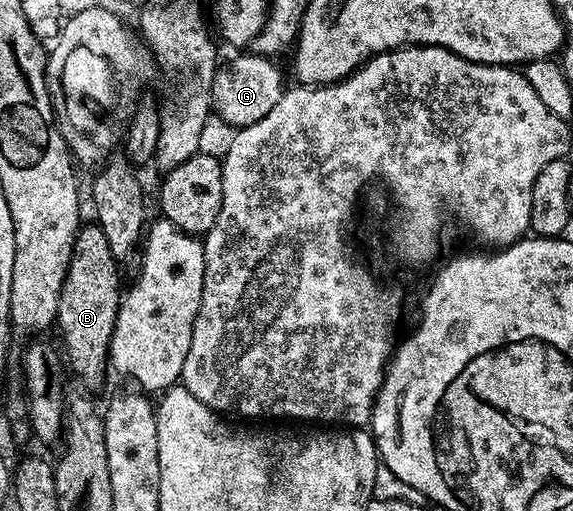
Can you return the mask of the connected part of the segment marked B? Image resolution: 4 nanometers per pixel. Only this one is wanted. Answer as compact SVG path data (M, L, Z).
M82 225L75 236L67 276L63 280L55 326L65 333L65 358L86 391L97 390L104 384L105 370L107 374L109 366L109 345L123 293L117 266L119 259L111 256L107 236L103 236L100 226Z

